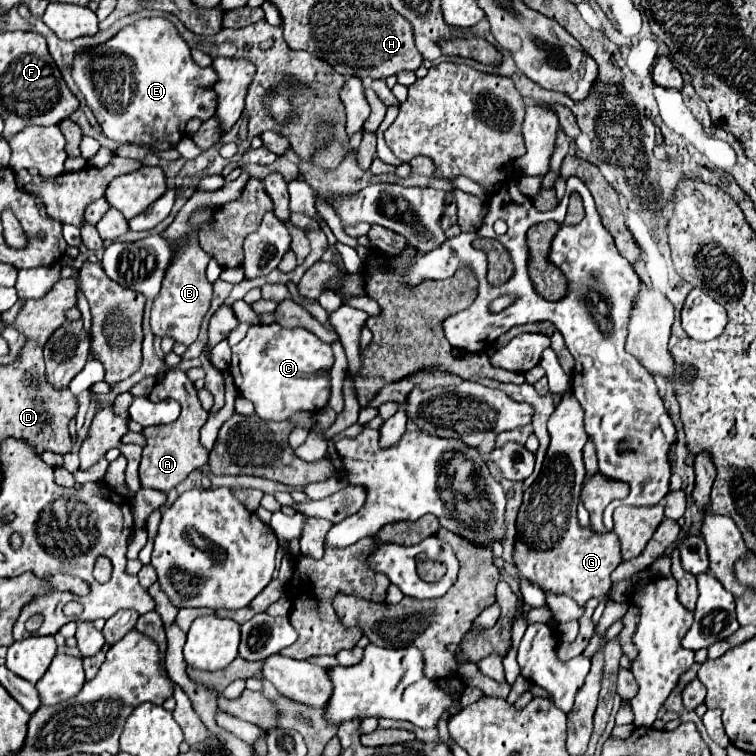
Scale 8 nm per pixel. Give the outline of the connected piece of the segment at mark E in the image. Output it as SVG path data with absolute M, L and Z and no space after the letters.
M142 18L124 26L104 44L76 52L72 78L94 112L100 130L120 144L134 142L158 150L176 148L184 136L186 122L190 118L208 120L216 108L216 92L212 88L216 74L212 68L194 64L186 40L168 18Z

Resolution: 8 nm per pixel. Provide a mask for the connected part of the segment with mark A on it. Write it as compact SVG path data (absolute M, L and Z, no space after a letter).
M170 368L166 372L166 378L162 382L158 382L148 396L152 402L163 399L163 397L178 400L182 406L182 412L180 412L180 418L172 424L150 426L150 428L142 430L142 434L146 436L146 446L144 446L142 462L140 462L140 482L142 482L142 488L170 492L182 480L186 480L192 470L202 468L208 462L208 450L200 444L200 438L198 438L200 428L204 426L208 414L206 414L206 410L202 410L202 404L196 396L196 390L194 390L194 386L188 380L184 370Z

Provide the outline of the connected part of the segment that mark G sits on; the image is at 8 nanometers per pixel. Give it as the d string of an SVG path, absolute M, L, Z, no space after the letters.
M572 394L562 396L562 402L556 406L554 414L548 420L548 432L550 432L550 446L546 452L542 472L534 480L534 484L530 488L526 488L524 502L518 512L516 542L514 542L512 558L514 558L514 564L522 578L540 586L546 594L564 594L564 596L570 596L572 600L576 600L580 606L584 606L590 598L602 598L612 588L610 574L622 562L620 540L614 532L598 534L590 526L582 528L578 524L576 508L578 508L580 488L582 488L582 482L586 476L584 462L582 462L582 448L588 440L588 434L584 430L584 410L580 408L580 402Z

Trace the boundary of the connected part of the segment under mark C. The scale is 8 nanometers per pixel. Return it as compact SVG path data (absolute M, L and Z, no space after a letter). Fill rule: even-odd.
M276 322L272 324L254 324L246 338L232 346L232 362L230 372L238 380L238 390L244 398L248 398L256 414L262 420L286 420L296 410L318 412L328 402L328 380L312 378L316 370L330 368L334 364L330 344L322 342L310 330L304 328L280 328ZM266 346L266 352L262 352Z

